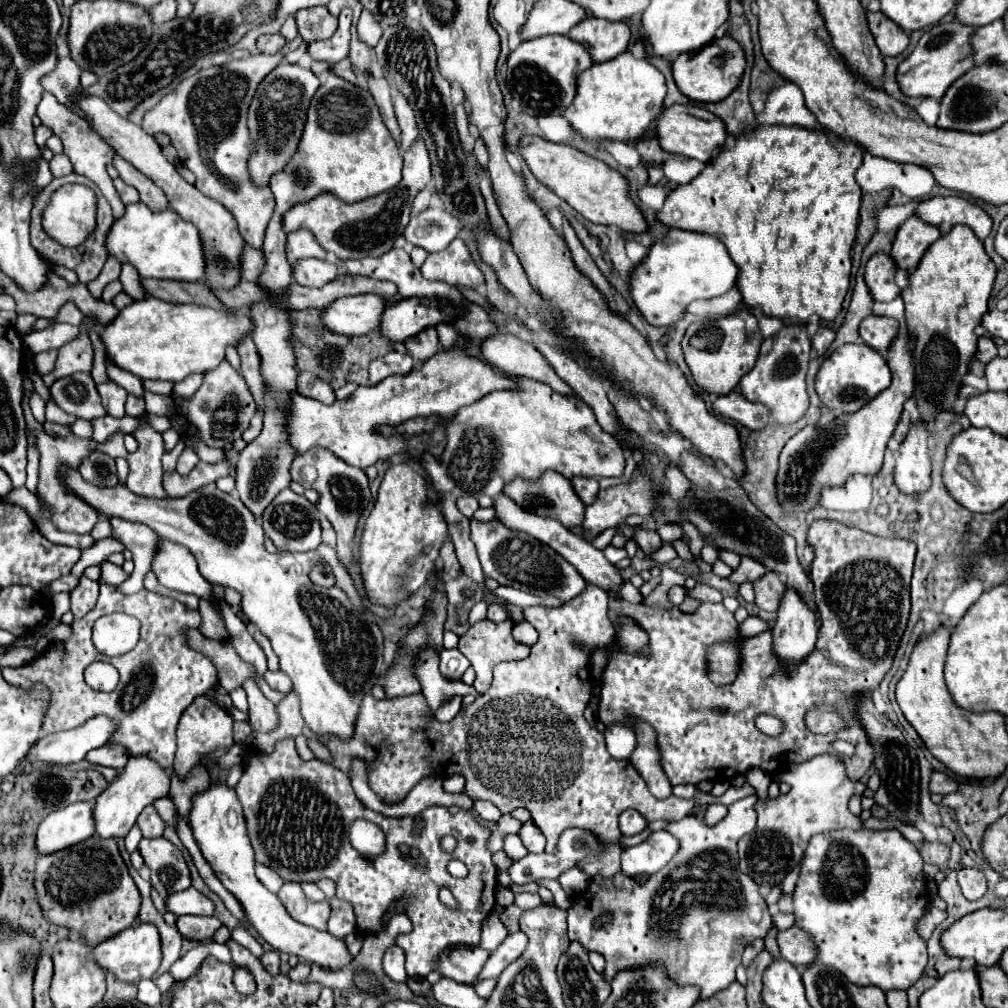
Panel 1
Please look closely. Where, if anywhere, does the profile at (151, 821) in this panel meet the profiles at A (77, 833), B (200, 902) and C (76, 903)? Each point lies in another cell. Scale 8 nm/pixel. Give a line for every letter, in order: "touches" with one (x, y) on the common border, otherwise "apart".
A: apart
B: apart
C: apart

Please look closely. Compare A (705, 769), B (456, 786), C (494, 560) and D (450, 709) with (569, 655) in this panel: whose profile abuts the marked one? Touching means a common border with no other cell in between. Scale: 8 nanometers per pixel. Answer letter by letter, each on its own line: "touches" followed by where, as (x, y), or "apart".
A: touches (608, 611)
B: touches (459, 774)
C: touches (576, 596)
D: touches (448, 718)

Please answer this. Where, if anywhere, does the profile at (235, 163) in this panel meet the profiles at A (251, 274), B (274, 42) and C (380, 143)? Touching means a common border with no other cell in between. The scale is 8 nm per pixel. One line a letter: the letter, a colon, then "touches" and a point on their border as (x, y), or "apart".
A: touches (252, 246)
B: touches (270, 53)
C: touches (274, 200)

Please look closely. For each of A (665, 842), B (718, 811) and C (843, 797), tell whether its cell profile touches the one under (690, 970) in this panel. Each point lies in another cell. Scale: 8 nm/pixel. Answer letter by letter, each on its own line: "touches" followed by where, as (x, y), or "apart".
A: touches (673, 855)
B: touches (716, 822)
C: touches (738, 850)

